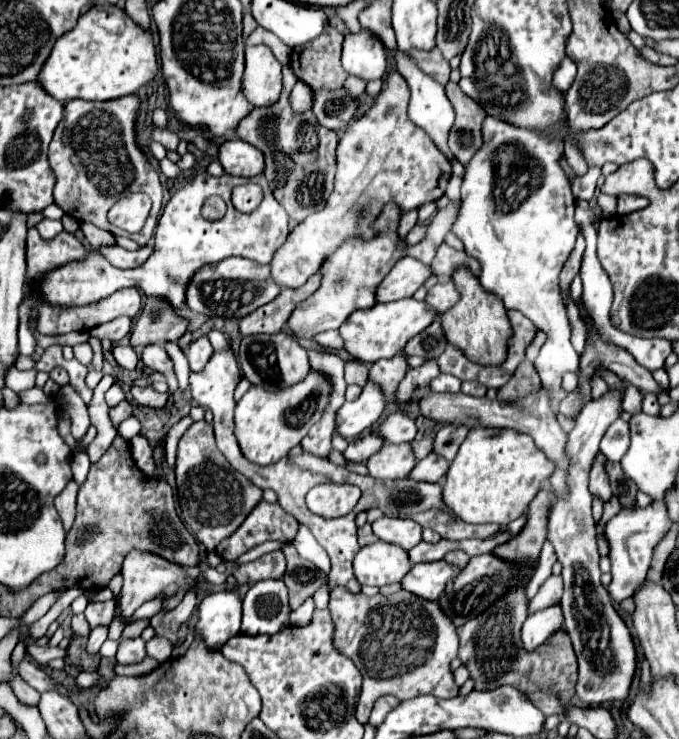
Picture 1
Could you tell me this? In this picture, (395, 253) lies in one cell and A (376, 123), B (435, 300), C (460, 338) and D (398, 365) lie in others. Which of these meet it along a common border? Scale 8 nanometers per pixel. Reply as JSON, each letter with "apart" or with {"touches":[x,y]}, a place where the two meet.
{"A":{"touches":[362,239]},"B":"apart","C":"apart","D":"apart"}

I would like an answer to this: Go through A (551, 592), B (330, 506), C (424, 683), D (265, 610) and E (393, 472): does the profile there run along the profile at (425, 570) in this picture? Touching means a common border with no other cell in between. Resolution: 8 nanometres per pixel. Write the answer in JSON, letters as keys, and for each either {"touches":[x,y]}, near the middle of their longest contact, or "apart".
{"A":"apart","B":"apart","C":{"touches":[418,595]},"D":"apart","E":"apart"}

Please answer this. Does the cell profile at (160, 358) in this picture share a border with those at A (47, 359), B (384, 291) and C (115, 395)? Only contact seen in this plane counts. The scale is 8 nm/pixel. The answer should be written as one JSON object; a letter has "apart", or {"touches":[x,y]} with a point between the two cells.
{"A":"apart","B":"apart","C":"apart"}

